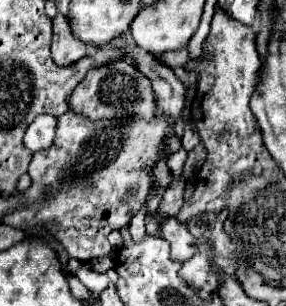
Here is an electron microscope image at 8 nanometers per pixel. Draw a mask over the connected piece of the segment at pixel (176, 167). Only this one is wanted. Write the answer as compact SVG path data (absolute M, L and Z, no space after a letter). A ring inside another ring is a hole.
M181 147L177 152L171 154L167 160L167 165L175 177L181 177L184 164L187 159L187 152Z

